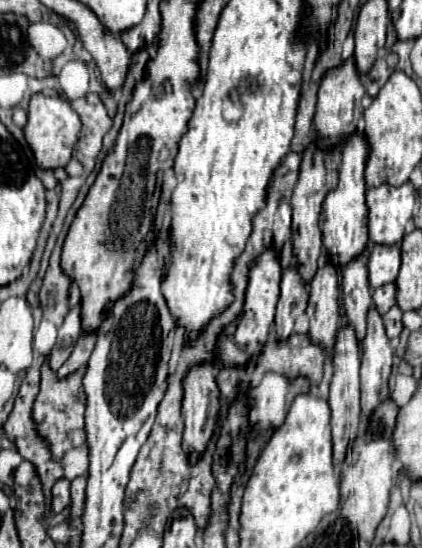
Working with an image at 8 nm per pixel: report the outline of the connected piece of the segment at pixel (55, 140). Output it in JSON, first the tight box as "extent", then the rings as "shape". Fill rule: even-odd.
{"extent":[25,93,81,169],"shape":[[[35,93],[29,101],[27,125],[25,125],[25,141],[29,143],[35,161],[41,169],[57,169],[65,167],[71,159],[71,153],[77,143],[77,135],[81,131],[79,115],[73,111],[67,99],[63,97],[49,97],[43,93]]]}

